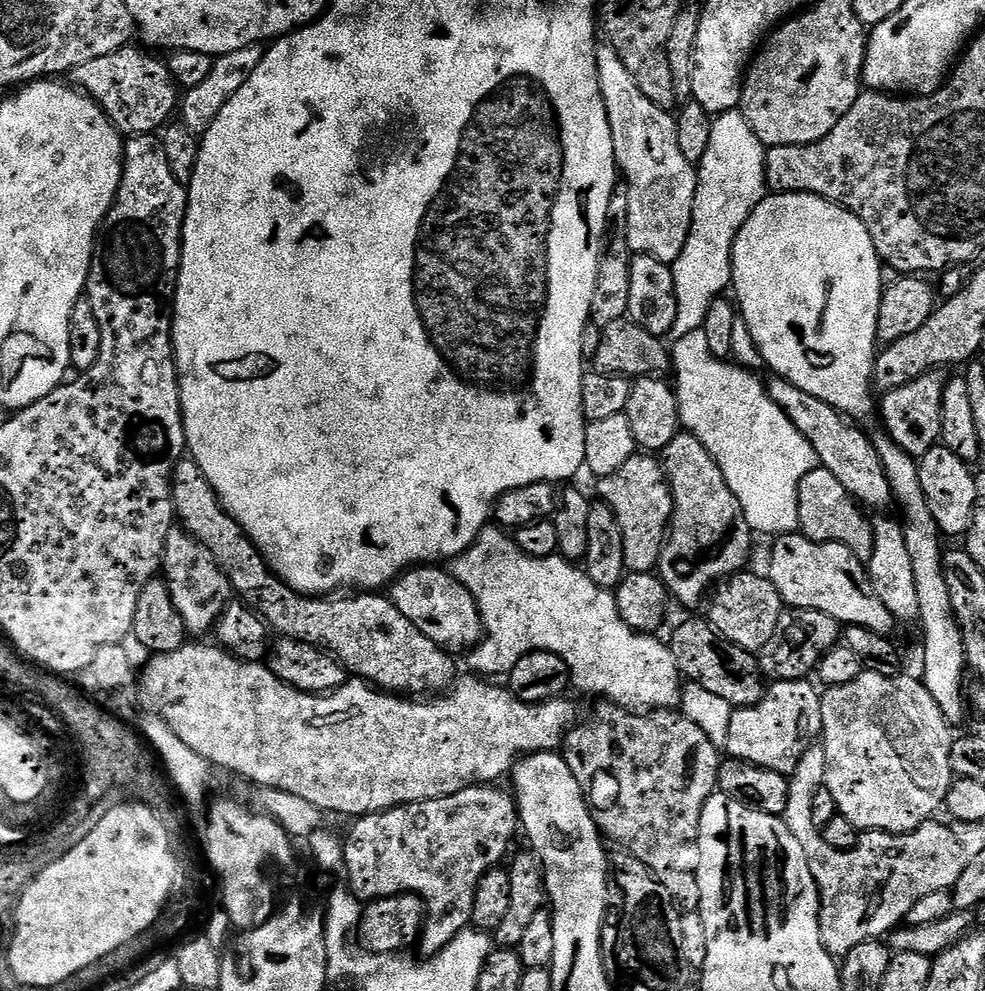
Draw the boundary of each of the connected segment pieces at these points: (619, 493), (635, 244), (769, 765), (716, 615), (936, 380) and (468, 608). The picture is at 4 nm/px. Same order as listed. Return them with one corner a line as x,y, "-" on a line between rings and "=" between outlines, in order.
637,454
614,474
599,477
599,499
608,504
622,532
624,567
631,572
649,572
659,565
660,551
672,522
672,491
664,475
664,465
655,455
=
604,42
596,50
596,69
600,83
600,96
604,99
606,114
610,122
610,134
614,138
614,158
619,175
628,185
628,251
637,256
653,256
663,264
673,264
682,254
682,246
686,246
686,238
690,234
690,222
694,210
694,194
696,193
697,165
686,162
682,158
682,150
678,150
678,134
676,133
676,116
672,112
662,110
634,86
634,78
630,78
630,70
622,66
622,58
613,50
612,45
=
811,679
778,680
767,685
764,696
758,703
749,708
735,709
730,718
729,733
723,747
733,760
745,760
754,766
762,766
766,770
774,770
778,774
789,777
792,771
802,762
802,754
821,739
822,726
822,692
812,685
=
745,570
727,577
711,593
706,604
706,609
708,608
706,620
718,635
734,642
734,646
742,646
742,650
759,654
772,642
778,628
778,618
782,618
786,605
767,575
760,573
759,576
752,571
=
944,370
927,372
924,376
906,382
906,386
898,386
883,393
884,401
878,404
878,416
880,412
884,419
883,431
899,448
906,450
906,454
919,458
937,447
942,430
943,390
949,379
949,373
=
417,566
408,569
403,576
399,576
390,588
390,599
398,610
430,642
434,642
439,648
447,650
449,653
463,653
465,650
471,650
480,642
484,634
484,627
480,621
480,611
466,586
458,582
451,571
445,570
440,566

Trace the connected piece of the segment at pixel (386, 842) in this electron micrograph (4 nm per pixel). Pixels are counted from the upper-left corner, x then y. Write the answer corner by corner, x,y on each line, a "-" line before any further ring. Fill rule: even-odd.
477,786
467,788
458,794
450,794
446,798
434,798
426,802
414,802
413,804
399,804
397,808
385,808
382,812
370,812
366,816
361,816
355,821
356,824
349,830
348,836
343,837
344,842
344,872
346,873
346,883
351,888
352,893
356,895
357,900
361,902
371,902
378,899
386,899
388,896
396,896
400,893
412,893
420,897
424,903
425,918
423,931
420,933
418,948
421,948
425,957
434,956
442,951
462,931
463,928
472,924
472,911
474,910
474,894
480,879
497,867
500,860
508,852
508,847
512,844
516,832
518,836
518,813
516,811
516,802
511,791
503,792
500,786

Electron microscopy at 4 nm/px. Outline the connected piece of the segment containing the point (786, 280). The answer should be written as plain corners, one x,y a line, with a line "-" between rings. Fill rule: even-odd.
781,192
779,194
765,195
764,201
748,216
748,221
742,226
742,230
738,234
738,238
734,242
732,247
732,283
731,287
736,288
736,296
734,295
735,303
738,305
738,312
742,319
746,322
746,326
750,330
750,334
754,338
754,342
758,342
758,350
762,350
762,358
765,365
770,369
773,368
775,375
782,380
789,380
794,382
794,386
798,386
798,390
806,390
806,394
814,394
814,398
822,398
822,402
826,402
831,408
838,409
841,414
848,418
856,418
852,416
868,416
873,415
874,412
874,400
872,404
871,396
874,393
874,373
876,370
876,353
878,351
878,341
876,338
876,326
878,320
878,310
880,309
880,298
882,295
882,289
880,286
880,269
882,267
882,261
880,256
874,250
874,242
870,238
870,234
866,230
866,226
862,226
862,222
859,218
849,212
847,208
832,204
828,200
823,200
821,196
812,196
808,192

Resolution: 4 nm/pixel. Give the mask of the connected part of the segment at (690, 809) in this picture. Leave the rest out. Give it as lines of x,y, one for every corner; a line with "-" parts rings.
611,702
597,704
600,705
593,710
592,717
589,720
581,719
564,738
562,755
570,766
570,774
578,778
578,786
582,786
601,833
609,841
612,839
620,844
616,846
623,851
641,860
671,894
677,908
685,913
697,911
700,907
700,891
696,881
700,857
700,819
706,802
717,791
721,749
680,710
629,712

